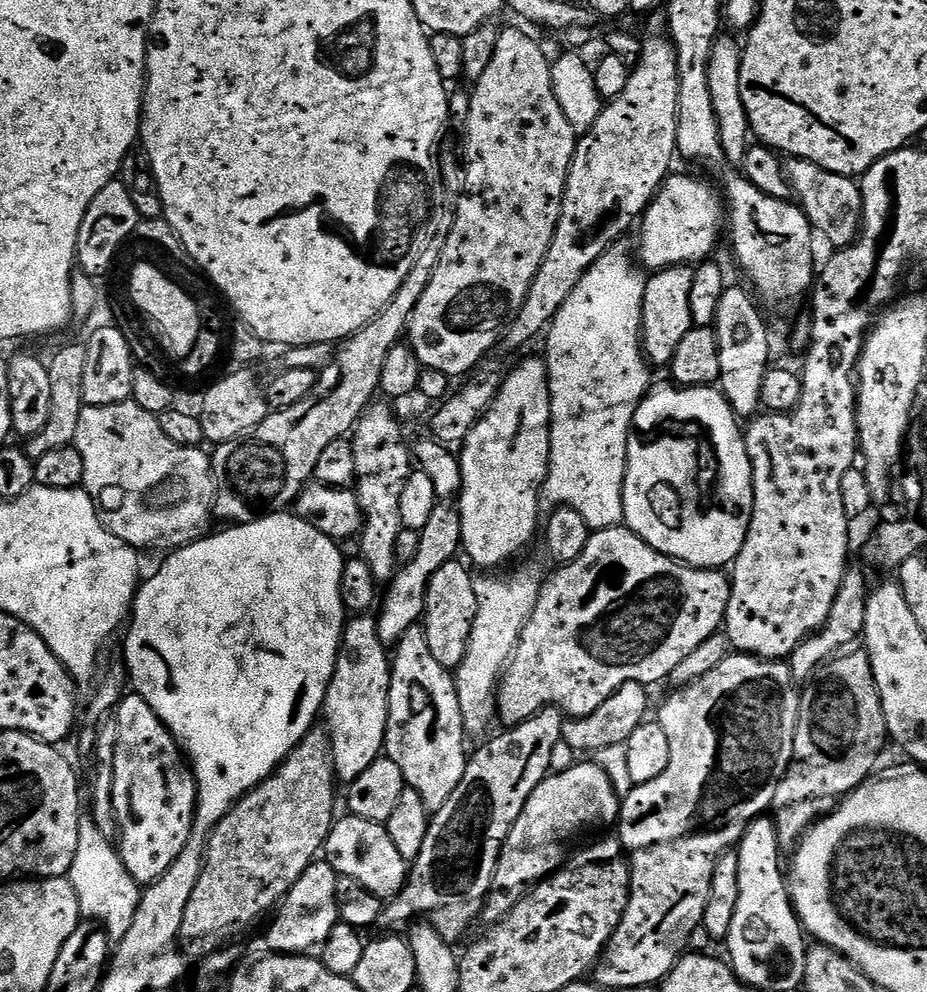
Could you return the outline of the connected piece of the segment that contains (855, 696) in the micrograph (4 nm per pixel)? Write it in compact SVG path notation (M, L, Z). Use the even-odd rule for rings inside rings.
M856 650L837 654L828 663L821 665L808 677L800 692L800 713L794 734L792 764L782 782L778 782L778 790L774 790L774 802L770 809L770 819L778 830L781 849L795 849L801 836L816 821L835 812L844 797L869 779L877 771L876 763L884 752L884 743L889 743L886 714L882 714L882 702L878 698L878 686L870 670L868 653L863 650L852 651Z

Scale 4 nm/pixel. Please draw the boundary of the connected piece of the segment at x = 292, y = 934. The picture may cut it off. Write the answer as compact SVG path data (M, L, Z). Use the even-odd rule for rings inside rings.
M317 858L310 866L306 866L306 870L302 870L302 878L298 878L298 882L294 882L294 886L284 895L271 920L272 925L268 928L269 953L313 958L325 955L333 938L332 931L340 923L338 876L327 860Z

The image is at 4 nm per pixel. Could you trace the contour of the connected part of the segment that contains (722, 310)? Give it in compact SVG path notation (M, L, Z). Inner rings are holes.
M732 286L725 287L722 302L718 302L718 314L714 325L718 338L720 367L718 388L727 398L732 412L742 420L755 417L756 410L761 407L762 378L768 373L768 355L772 352L771 346L768 345L768 324L764 321L763 314L756 309L757 301L753 293L748 292Z

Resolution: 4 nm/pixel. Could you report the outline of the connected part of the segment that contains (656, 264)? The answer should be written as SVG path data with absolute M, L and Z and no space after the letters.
M669 175L639 221L639 263L645 269L659 270L695 266L707 261L720 236L720 212L722 216L721 199L716 198L702 181L692 176Z

